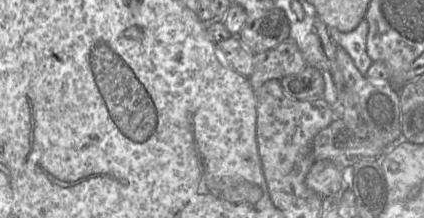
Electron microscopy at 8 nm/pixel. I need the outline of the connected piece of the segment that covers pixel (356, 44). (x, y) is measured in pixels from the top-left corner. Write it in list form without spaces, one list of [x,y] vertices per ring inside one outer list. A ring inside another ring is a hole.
[[[365,21],[352,31],[331,29],[332,38],[342,46],[352,58],[358,70],[365,74],[373,63],[366,50],[368,25]]]

